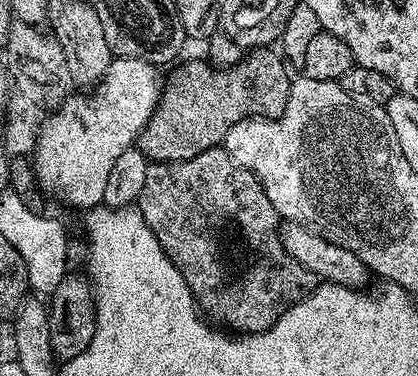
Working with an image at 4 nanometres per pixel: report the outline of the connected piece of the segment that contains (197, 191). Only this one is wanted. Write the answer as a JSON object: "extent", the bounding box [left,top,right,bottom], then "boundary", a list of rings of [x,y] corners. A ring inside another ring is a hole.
{"extent":[137,146,316,333],"boundary":[[[221,146],[181,162],[148,163],[145,186],[139,195],[137,207],[173,266],[177,266],[182,274],[198,311],[232,333],[267,331],[278,322],[281,314],[288,312],[316,287],[316,277],[296,260],[289,258],[281,246],[278,233],[281,217],[269,202],[257,177],[235,164]]]}

